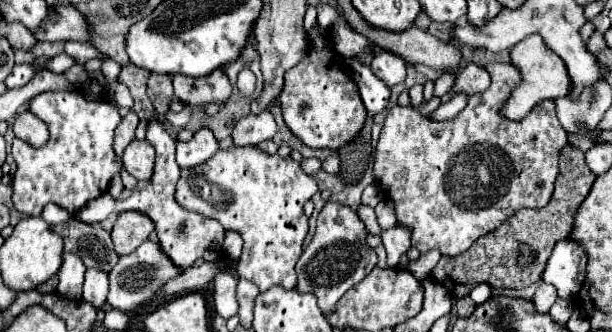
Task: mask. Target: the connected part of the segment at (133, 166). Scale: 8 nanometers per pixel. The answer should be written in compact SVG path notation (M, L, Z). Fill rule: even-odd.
M130 142L122 154L124 168L136 178L136 180L150 180L154 174L154 148L144 142Z

